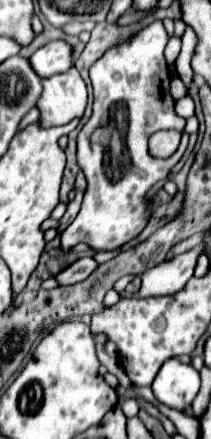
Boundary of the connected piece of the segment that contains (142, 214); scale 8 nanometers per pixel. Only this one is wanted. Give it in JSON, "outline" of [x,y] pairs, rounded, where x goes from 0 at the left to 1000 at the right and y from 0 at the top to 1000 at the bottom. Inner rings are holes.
{"outline":[[[725,50],[716,77],[649,77],[630,91],[611,91],[573,109],[507,114],[498,128],[469,132],[422,159],[431,191],[441,191],[441,219],[450,219],[441,260],[365,314],[365,364],[374,364],[384,387],[412,401],[412,433],[403,433],[384,483],[365,487],[346,510],[289,528],[299,574],[327,574],[374,551],[403,551],[441,569],[555,569],[592,560],[602,551],[621,551],[640,538],[659,538],[706,501],[706,478],[697,478],[697,456],[687,456],[697,433],[725,419],[791,405],[791,396],[858,364],[886,337],[896,305],[877,301],[877,269],[848,269],[829,260],[829,246],[820,246],[829,232],[801,214],[810,173],[801,173],[801,155],[773,128],[791,96],[801,96],[801,82],[773,64],[773,50]],[[782,292],[848,296],[867,310],[858,310],[858,328],[839,346],[791,364],[754,364],[754,360],[706,355],[697,319],[725,301],[782,296]]]}

